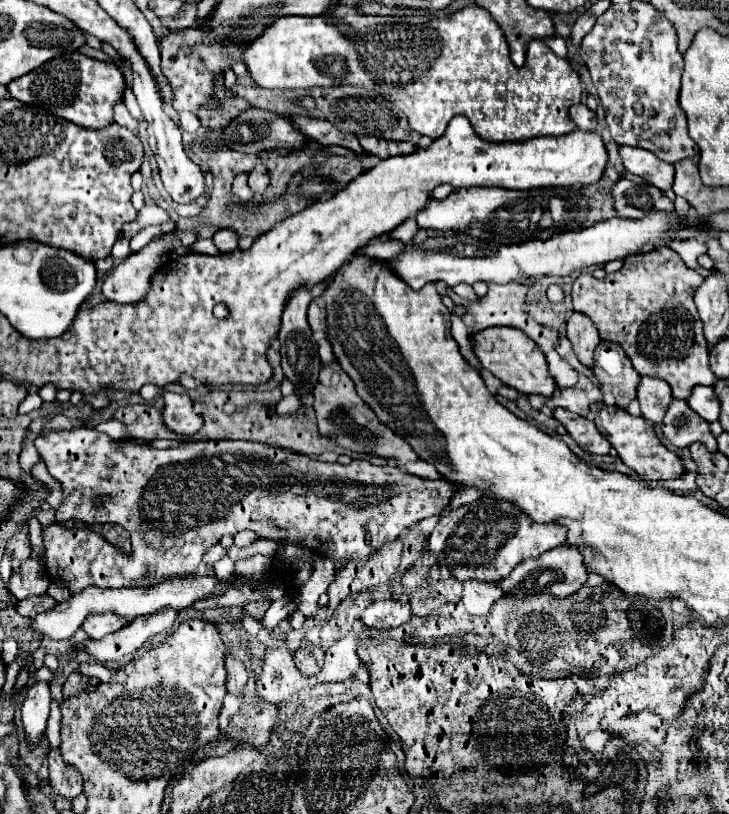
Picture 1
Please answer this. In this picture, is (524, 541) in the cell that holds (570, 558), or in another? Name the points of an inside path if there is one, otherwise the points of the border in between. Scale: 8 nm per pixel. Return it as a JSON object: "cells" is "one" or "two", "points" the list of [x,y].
{"cells":"two","points":[[494,582],[511,575],[511,572],[522,561],[538,558],[542,553],[566,543]]}

